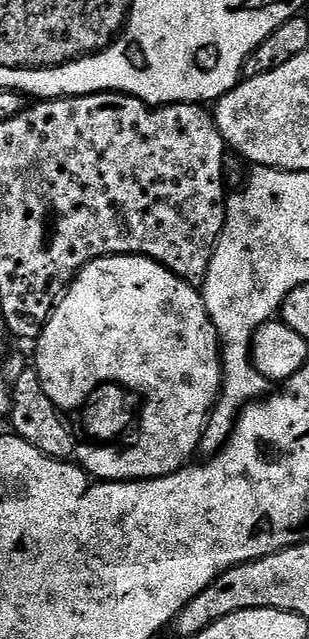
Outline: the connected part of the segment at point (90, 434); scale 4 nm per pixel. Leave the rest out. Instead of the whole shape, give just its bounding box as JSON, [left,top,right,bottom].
[34,256,222,480]

